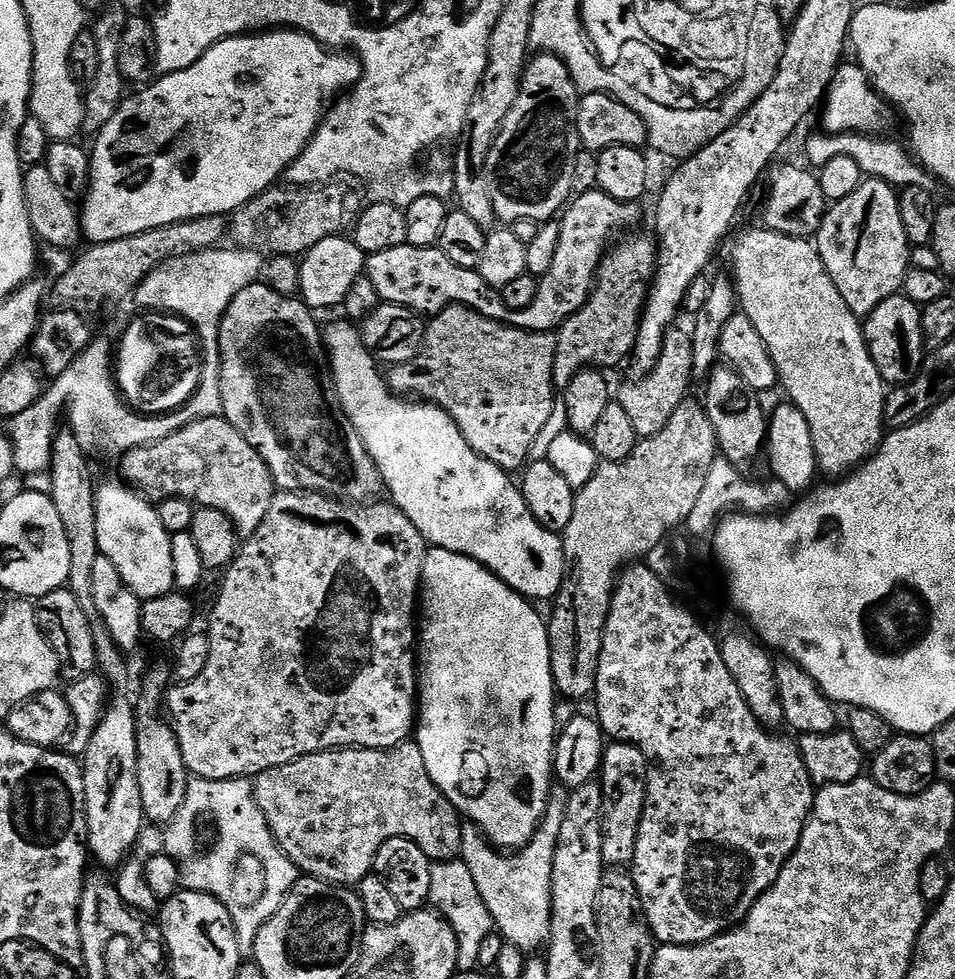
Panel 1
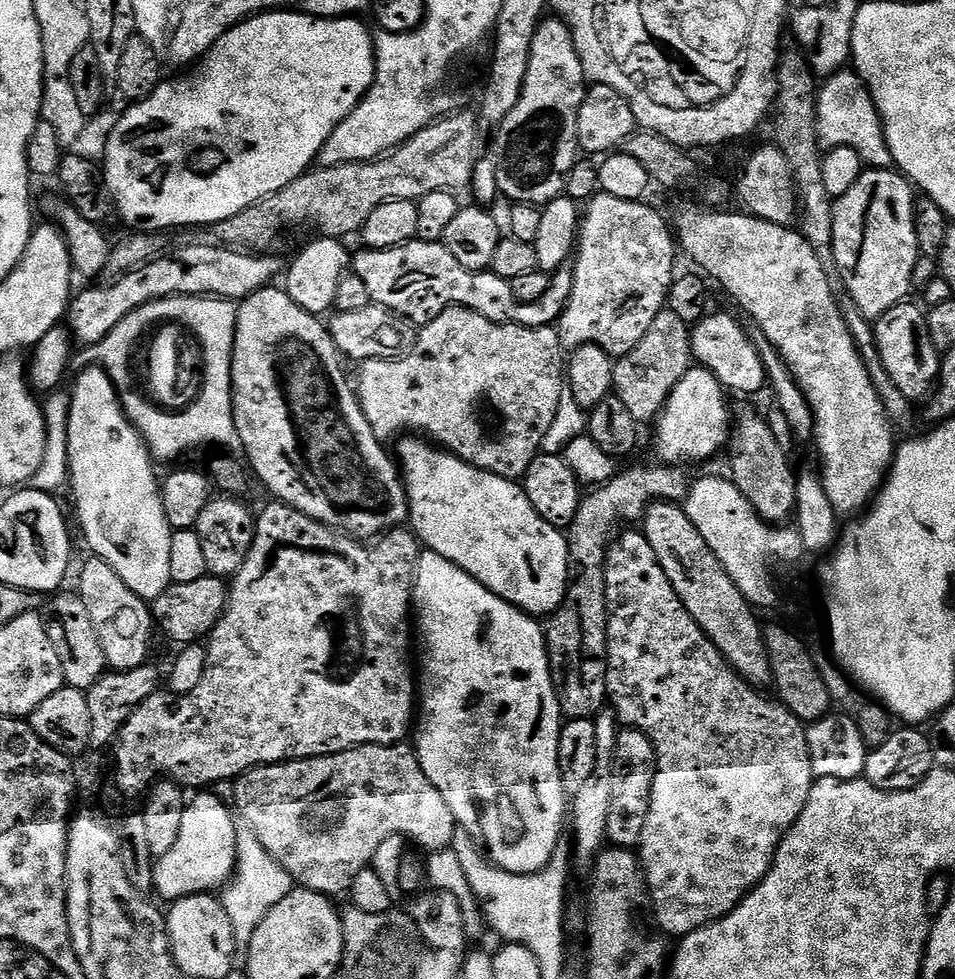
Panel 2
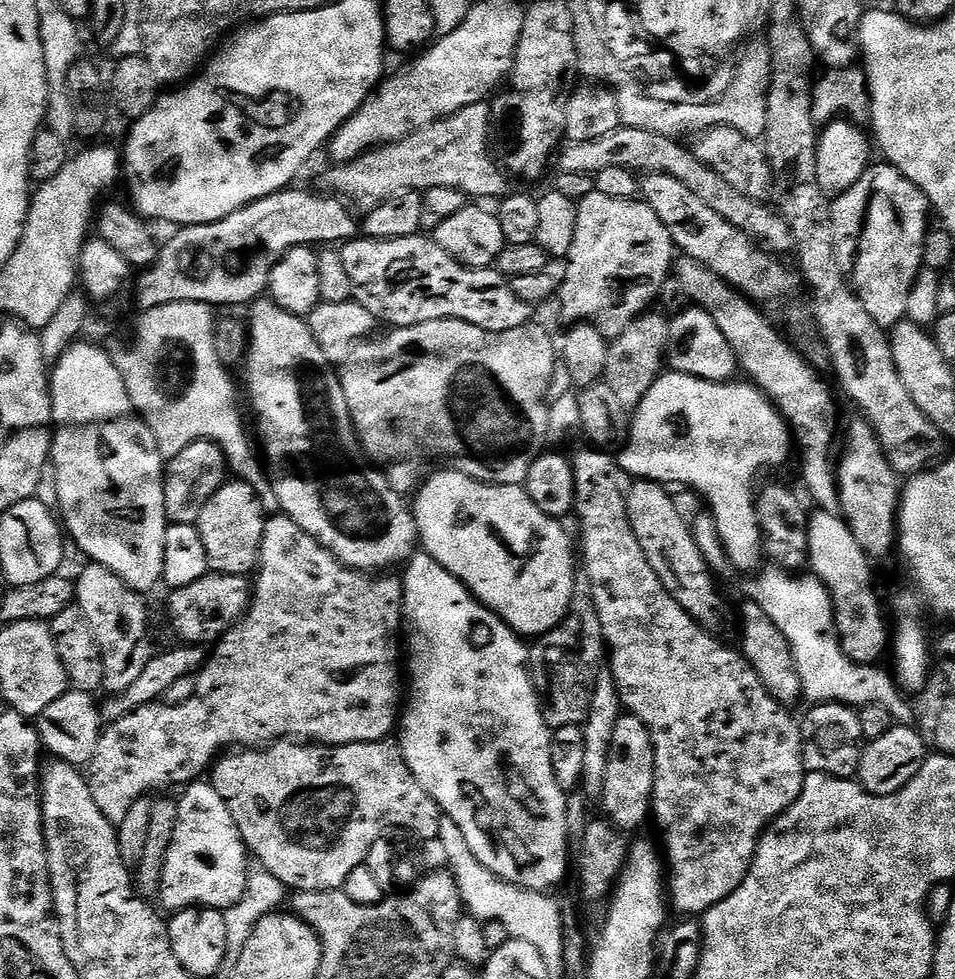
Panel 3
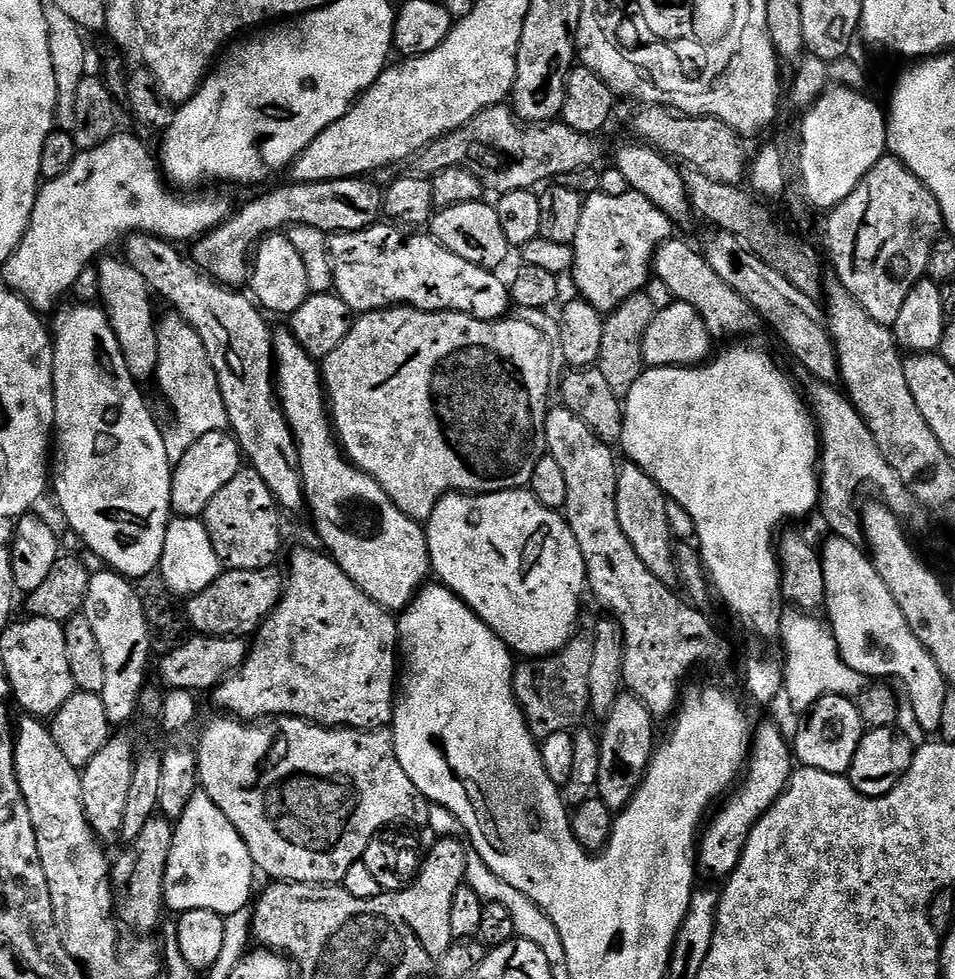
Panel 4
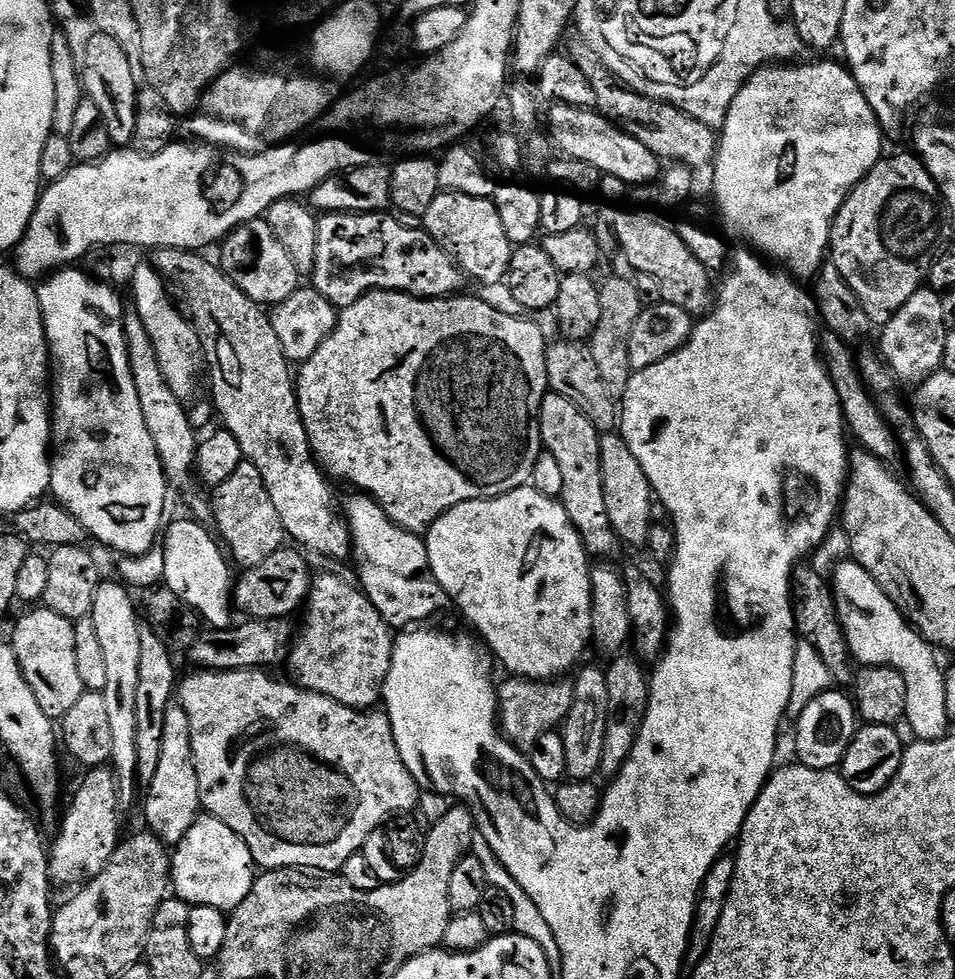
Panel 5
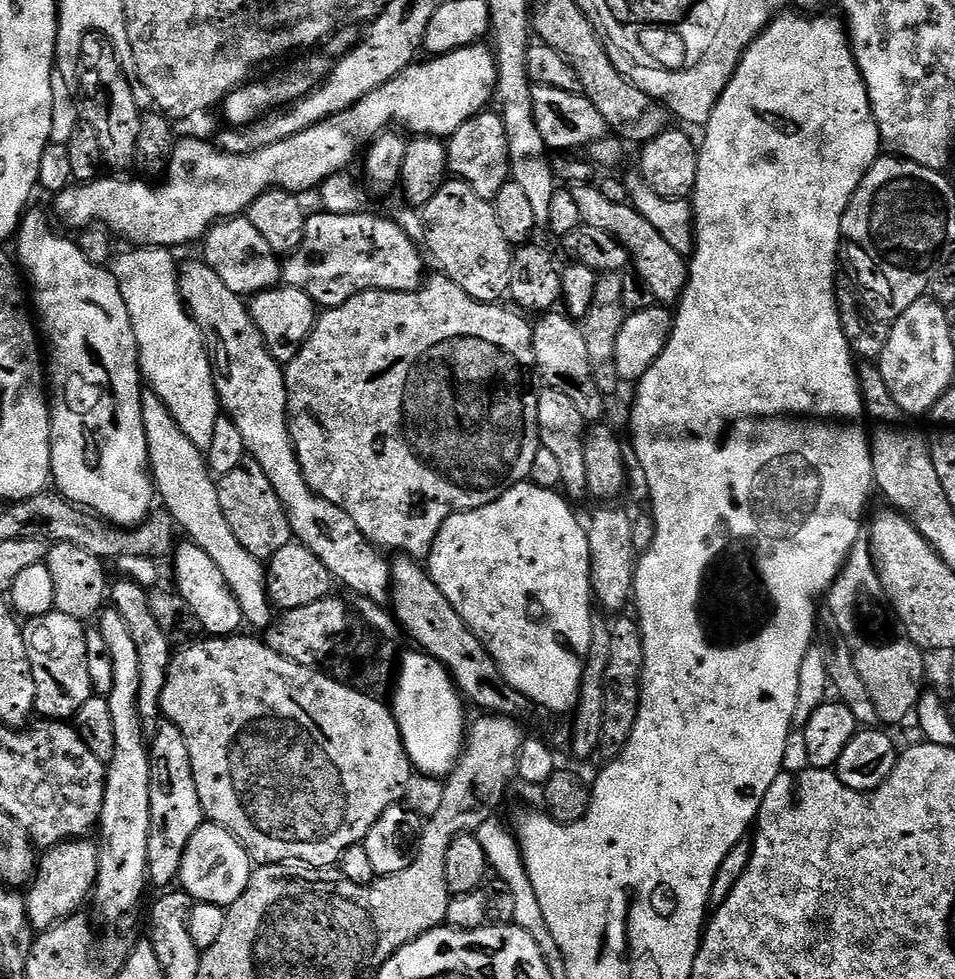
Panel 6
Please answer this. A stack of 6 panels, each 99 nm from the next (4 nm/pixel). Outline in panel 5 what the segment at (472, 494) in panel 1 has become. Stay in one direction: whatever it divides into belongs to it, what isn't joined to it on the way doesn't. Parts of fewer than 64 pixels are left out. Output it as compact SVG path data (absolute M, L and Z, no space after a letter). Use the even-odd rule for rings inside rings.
M525 486L489 500L462 502L429 526L426 543L434 578L508 674L522 680L555 680L581 663L580 655L592 644L592 568L582 538L559 499Z

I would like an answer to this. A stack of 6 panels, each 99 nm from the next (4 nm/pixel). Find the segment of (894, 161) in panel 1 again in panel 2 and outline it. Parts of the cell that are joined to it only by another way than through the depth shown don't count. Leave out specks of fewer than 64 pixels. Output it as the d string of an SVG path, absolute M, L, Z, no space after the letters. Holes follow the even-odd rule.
M843 68L819 85L816 93L816 140L824 150L854 150L861 163L869 169L893 167L892 155L884 136L884 126L872 96L861 77L851 69Z

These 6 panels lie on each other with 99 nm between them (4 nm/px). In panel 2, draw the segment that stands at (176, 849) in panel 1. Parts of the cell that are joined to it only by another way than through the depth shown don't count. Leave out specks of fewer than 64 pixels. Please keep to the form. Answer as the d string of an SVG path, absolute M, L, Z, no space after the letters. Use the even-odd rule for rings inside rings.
M247 826L241 827L236 833L236 871L232 873L232 879L222 892L224 909L226 914L230 914L230 922L234 926L237 957L247 957L254 930L258 930L269 910L282 902L282 898L286 898L286 894L290 894L293 887L292 875L269 854L266 846L258 842L258 838Z

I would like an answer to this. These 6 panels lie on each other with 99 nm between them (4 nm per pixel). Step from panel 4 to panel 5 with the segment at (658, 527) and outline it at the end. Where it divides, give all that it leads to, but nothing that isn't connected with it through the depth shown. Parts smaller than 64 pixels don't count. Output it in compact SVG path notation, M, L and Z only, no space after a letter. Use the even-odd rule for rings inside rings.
M604 434L600 438L602 450L602 494L606 494L606 514L610 514L610 526L617 537L632 548L643 549L648 543L648 530L654 505L654 493L638 458L624 437L619 434Z

